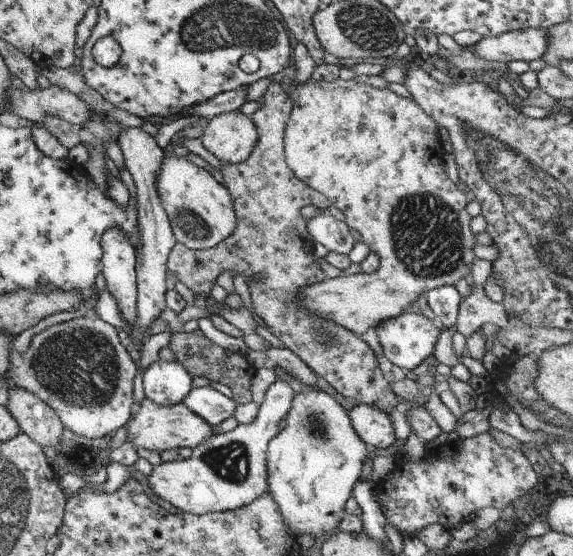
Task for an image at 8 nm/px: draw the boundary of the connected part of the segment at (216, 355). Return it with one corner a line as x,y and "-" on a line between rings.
197,328
191,332
177,332
171,334
168,342
169,349
173,351
175,360
181,364
181,367
193,377
206,377
208,380
215,380
221,384
227,385
233,391
233,399
237,403
249,401
249,386
252,376
252,369
248,366
248,361
243,354
229,352
213,345
205,335

